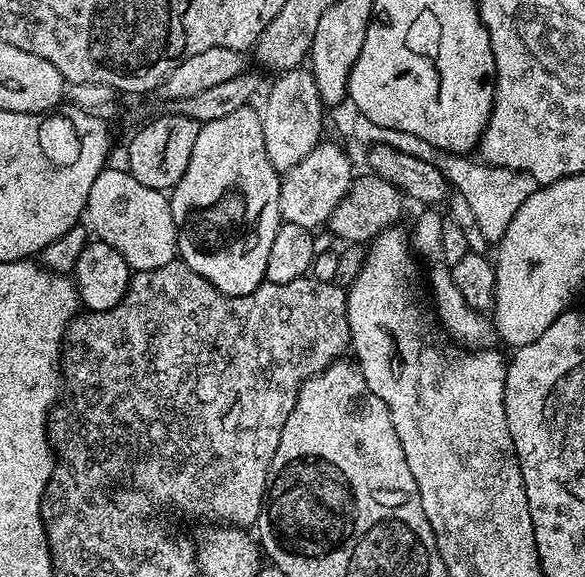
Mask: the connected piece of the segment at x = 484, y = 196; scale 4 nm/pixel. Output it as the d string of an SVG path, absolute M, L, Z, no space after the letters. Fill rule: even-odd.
M442 154L439 157L436 160L439 170L446 175L447 181L457 192L464 194L468 206L472 206L472 215L475 216L487 242L497 242L504 238L504 230L508 230L508 222L512 222L512 218L516 218L516 210L520 210L522 203L539 188L538 183L527 172L517 172L511 168L495 168L482 162L473 164L472 161L466 160L470 158L462 154Z

